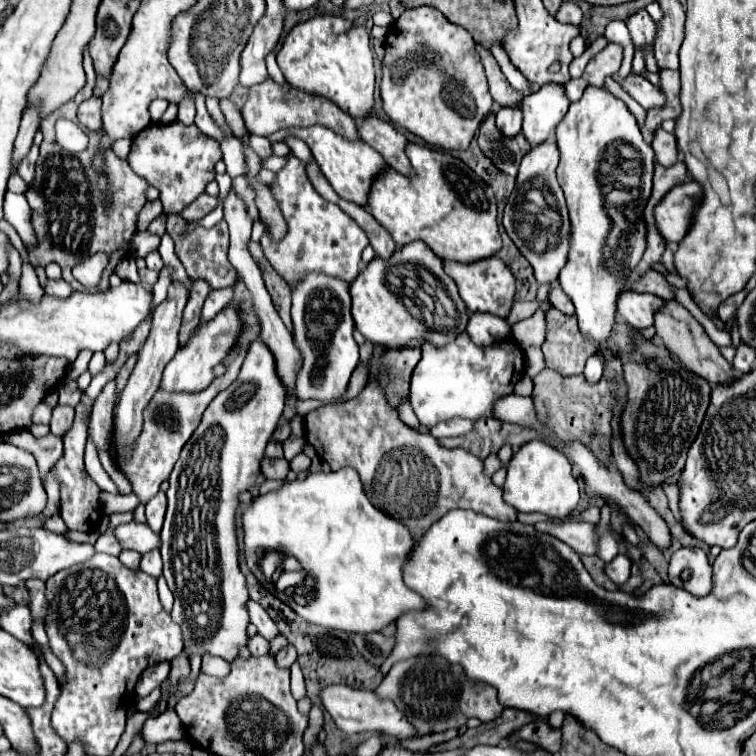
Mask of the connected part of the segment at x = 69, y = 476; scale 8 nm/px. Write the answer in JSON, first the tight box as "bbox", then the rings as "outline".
{"bbox":[53,403,101,531],"outline":[[[79,403],[73,429],[63,435],[63,457],[53,465],[53,471],[59,479],[59,489],[61,489],[59,515],[65,521],[67,529],[93,531],[99,523],[99,517],[101,517],[101,505],[99,505],[99,491],[101,489],[85,473],[85,465],[83,465],[83,451],[85,451],[85,439],[87,439],[87,427],[83,423],[83,415],[85,415],[85,407],[83,407],[83,403]]]}

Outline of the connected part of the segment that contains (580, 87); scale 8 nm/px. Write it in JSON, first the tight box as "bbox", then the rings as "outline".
{"bbox":[565,77,589,101],"outline":[[[581,77],[581,79],[571,79],[567,85],[565,85],[565,93],[567,93],[567,97],[571,99],[571,101],[577,101],[581,95],[583,95],[583,91],[585,91],[585,87],[587,87],[589,83]]]}

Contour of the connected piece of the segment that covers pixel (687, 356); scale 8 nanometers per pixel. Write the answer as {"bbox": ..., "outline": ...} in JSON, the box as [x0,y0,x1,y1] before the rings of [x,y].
{"bbox":[655,301,735,385],"outline":[[[665,301],[665,307],[655,315],[657,335],[663,339],[669,353],[679,359],[681,365],[689,367],[693,373],[707,379],[711,385],[729,385],[735,377],[735,369],[729,361],[723,359],[717,345],[707,337],[705,329],[695,321],[695,317],[677,301]]]}

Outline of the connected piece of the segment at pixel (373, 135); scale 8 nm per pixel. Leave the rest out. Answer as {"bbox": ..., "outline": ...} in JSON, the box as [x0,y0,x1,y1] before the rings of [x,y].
{"bbox":[359,115,415,177],"outline":[[[369,115],[361,121],[359,135],[367,145],[371,145],[375,151],[383,155],[383,159],[391,169],[399,171],[401,175],[415,177],[415,171],[405,155],[407,137],[399,133],[393,125],[389,125],[387,121],[381,121],[375,115]]]}

